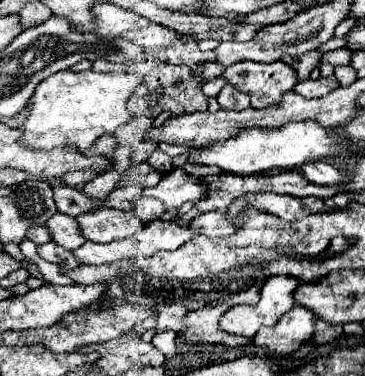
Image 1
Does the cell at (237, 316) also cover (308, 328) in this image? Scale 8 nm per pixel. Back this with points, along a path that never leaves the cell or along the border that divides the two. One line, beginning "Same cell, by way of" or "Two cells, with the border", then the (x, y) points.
Two cells, with the border (252, 338), (255, 337), (255, 334), (258, 334), (260, 329), (275, 326), (285, 312), (288, 312), (293, 306), (297, 305)

